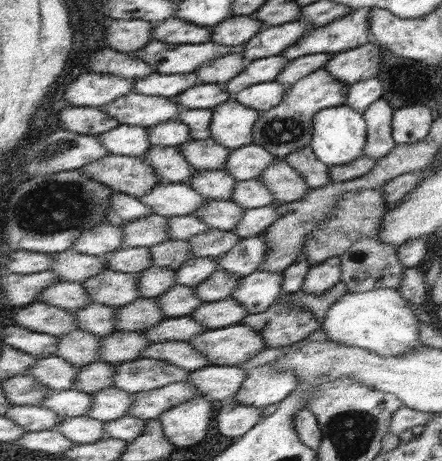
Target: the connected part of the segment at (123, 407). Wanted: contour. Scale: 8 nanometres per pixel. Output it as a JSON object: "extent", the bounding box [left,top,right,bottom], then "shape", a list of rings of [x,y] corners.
{"extent":[87,386,134,422],"shape":[[[115,386],[91,393],[93,396],[91,399],[92,407],[87,416],[102,422],[121,419],[121,417],[127,416],[129,409],[133,406],[134,399],[131,395],[132,393]]]}

